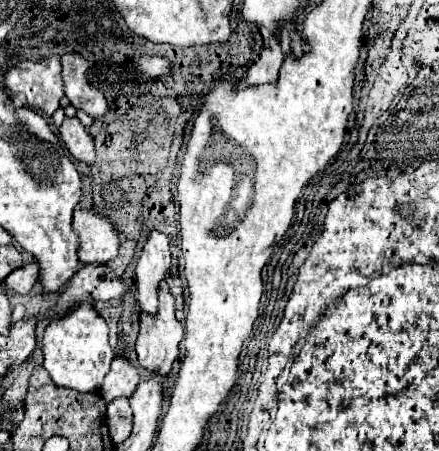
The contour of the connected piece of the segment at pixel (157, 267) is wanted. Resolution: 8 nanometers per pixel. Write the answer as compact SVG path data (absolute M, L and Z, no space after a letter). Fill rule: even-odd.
M153 230L137 262L137 294L135 294L137 314L147 316L157 314L157 290L161 288L169 266L171 266L169 240L165 234Z

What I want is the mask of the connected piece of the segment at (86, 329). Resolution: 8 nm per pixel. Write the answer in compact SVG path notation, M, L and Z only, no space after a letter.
M81 304L71 312L71 316L63 316L63 320L55 320L45 328L43 336L43 368L49 372L51 380L59 388L69 388L75 392L93 392L103 384L105 374L109 372L111 360L115 358L109 340L107 340L107 324L93 310L93 304Z

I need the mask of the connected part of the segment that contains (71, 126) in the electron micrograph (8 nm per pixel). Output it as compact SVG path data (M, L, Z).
M65 118L65 122L59 128L59 136L73 158L89 166L95 162L93 138L89 136L89 132L83 128L83 124L77 118Z

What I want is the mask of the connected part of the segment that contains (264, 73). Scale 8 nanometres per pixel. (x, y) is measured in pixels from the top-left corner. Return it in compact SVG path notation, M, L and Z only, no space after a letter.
M271 38L269 46L265 46L259 54L259 60L249 66L245 84L247 86L259 86L259 84L273 84L279 78L279 68L283 64L283 50L281 42Z

